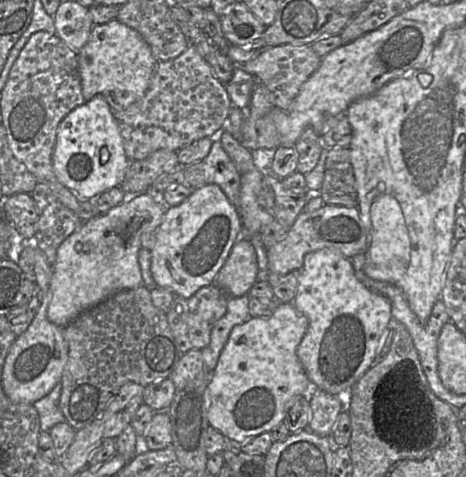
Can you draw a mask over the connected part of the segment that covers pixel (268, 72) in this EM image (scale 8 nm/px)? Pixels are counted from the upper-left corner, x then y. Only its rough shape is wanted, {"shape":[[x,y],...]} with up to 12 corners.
{"shape":[[311,45],[264,50],[241,68],[288,112],[321,58]]}

